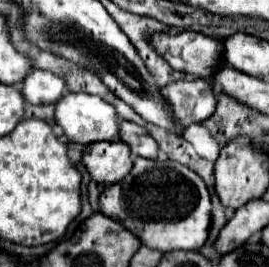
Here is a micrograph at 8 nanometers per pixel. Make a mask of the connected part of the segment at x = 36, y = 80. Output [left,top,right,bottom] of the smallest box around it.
[19,69,63,105]

